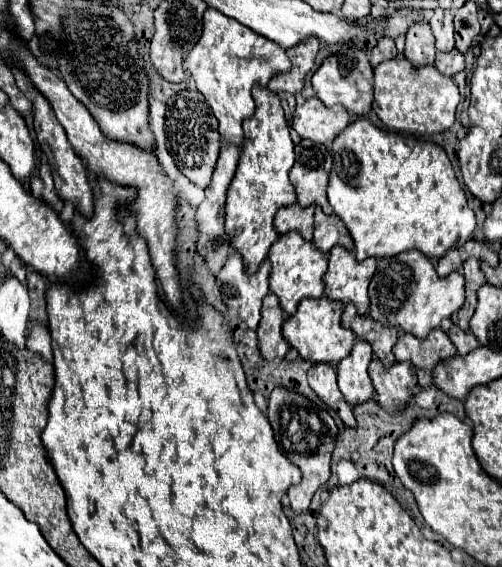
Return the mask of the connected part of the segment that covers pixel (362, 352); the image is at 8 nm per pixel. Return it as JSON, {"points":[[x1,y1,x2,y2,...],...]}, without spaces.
{"points":[[357,340,351,354,337,364,337,382,345,396,345,400,355,406,367,402,375,396,373,384,367,374,367,366,371,362,371,344,365,340]]}

